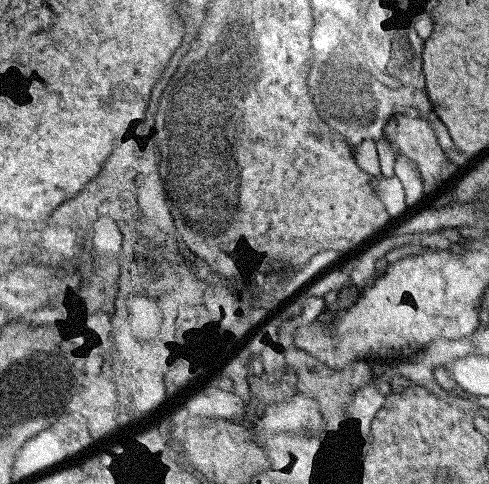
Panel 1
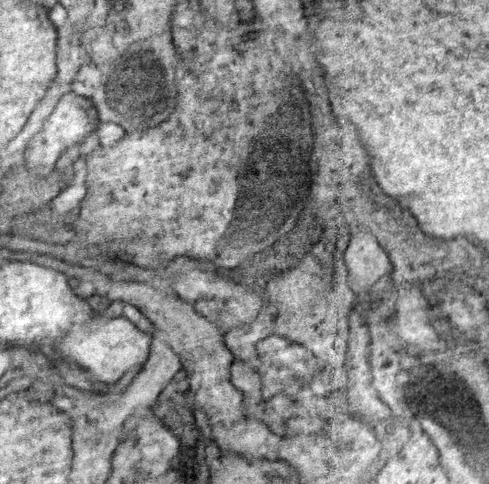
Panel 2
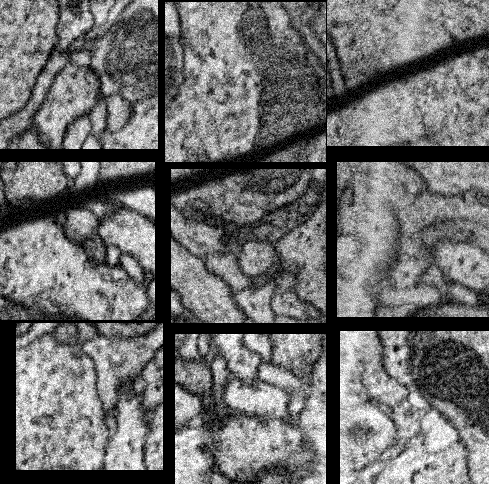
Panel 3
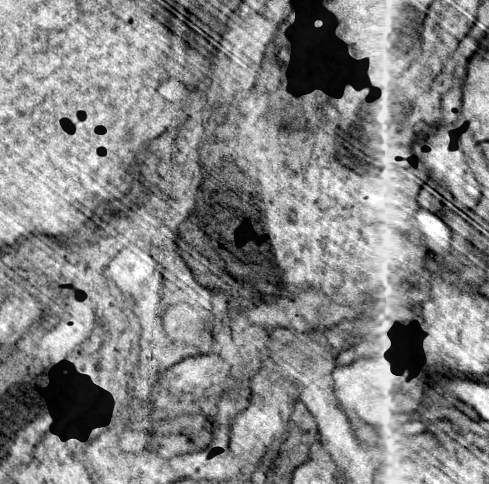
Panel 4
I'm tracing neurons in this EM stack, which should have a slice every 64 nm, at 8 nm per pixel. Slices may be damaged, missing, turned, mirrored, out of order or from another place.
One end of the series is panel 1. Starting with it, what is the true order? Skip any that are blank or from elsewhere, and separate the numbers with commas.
1, 3, 2, 4

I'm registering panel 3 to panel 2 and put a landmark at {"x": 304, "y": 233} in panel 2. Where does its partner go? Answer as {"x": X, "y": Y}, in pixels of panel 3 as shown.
{"x": 315, "y": 193}

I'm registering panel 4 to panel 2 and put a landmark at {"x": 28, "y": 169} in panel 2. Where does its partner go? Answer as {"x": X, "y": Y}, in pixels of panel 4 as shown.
{"x": 477, "y": 202}

